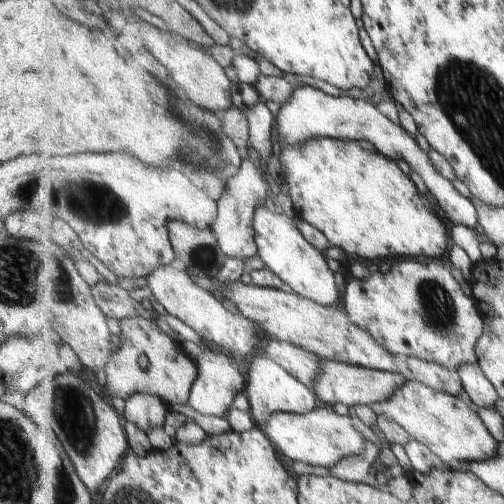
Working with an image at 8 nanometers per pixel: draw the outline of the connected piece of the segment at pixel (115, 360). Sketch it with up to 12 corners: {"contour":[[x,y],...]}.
{"contour":[[122,319],[108,394],[189,406],[194,359],[153,319]]}

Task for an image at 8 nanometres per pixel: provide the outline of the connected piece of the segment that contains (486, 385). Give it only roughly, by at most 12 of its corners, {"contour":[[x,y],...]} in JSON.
{"contour":[[480,364],[458,368],[465,391],[479,408],[503,400]]}

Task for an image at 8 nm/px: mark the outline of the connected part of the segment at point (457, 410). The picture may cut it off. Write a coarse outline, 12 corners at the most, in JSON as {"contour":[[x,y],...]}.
{"contour":[[417,380],[369,406],[453,469],[501,454],[478,410]]}

